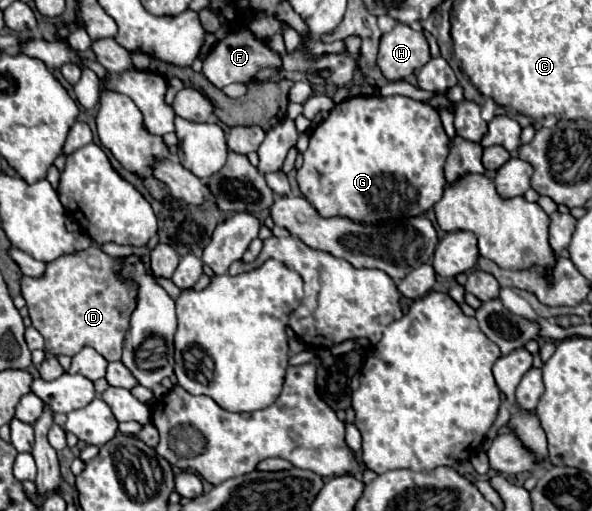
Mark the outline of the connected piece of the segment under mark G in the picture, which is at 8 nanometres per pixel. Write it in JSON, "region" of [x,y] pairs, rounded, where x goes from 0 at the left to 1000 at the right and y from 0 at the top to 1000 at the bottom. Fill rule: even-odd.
{"region":[[[681,186],[596,190],[566,205],[556,229],[529,252],[522,292],[512,303],[512,327],[502,335],[502,358],[512,386],[529,397],[542,425],[576,421],[606,436],[647,436],[715,421],[748,386],[755,280],[758,268],[742,221],[711,198]]]}

